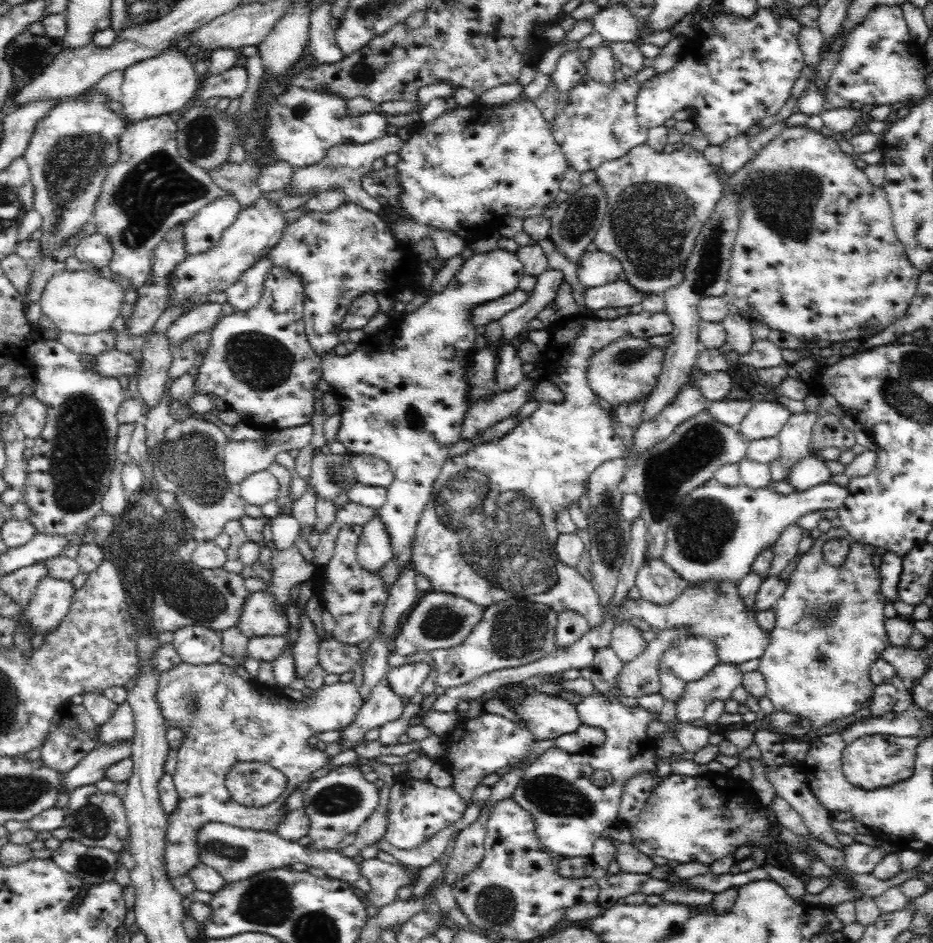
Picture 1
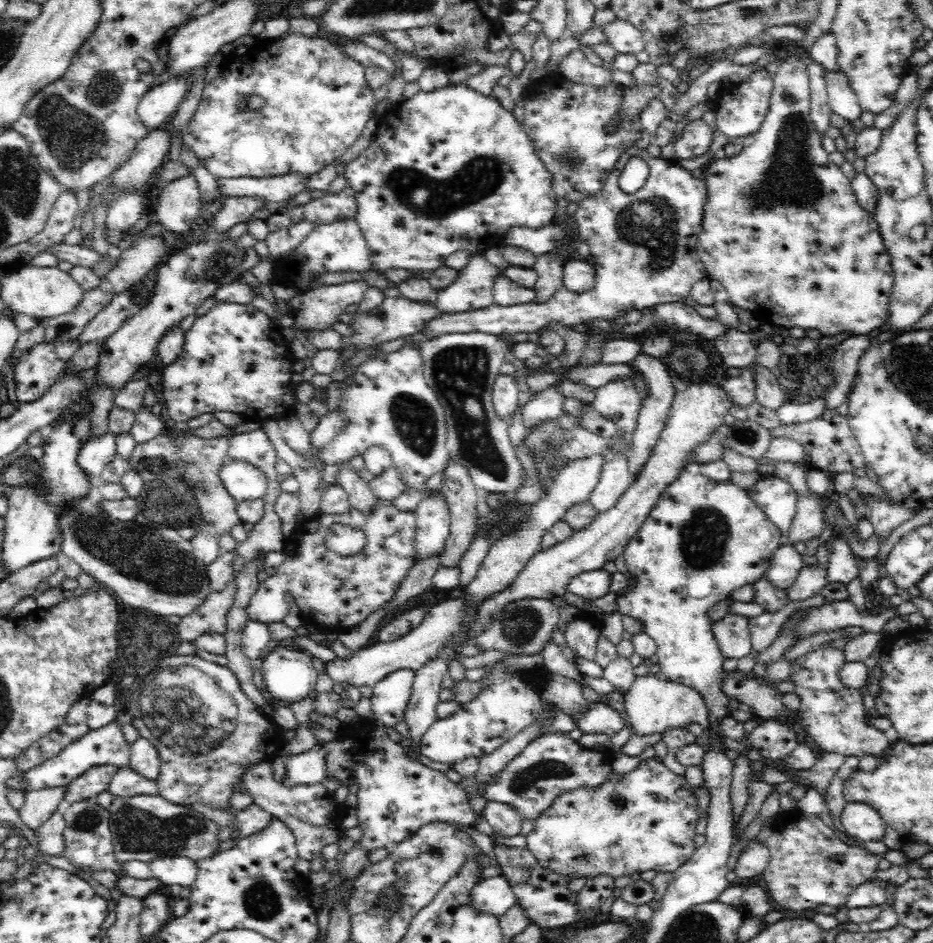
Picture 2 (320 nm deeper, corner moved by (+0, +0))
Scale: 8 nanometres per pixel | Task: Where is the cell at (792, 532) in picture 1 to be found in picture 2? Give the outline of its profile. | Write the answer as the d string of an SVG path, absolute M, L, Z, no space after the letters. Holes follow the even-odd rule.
M814 494L798 495L786 543L808 541L819 537L825 527L822 499Z

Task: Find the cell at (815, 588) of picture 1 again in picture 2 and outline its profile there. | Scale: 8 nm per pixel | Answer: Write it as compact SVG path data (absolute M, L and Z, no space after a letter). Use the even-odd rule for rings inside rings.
M823 644L817 650L794 659L791 664L791 678L796 685L796 695L800 699L799 714L804 730L811 736L822 752L840 754L846 758L867 755L884 758L896 741L890 741L884 731L880 731L867 721L862 696L858 689L848 688L838 679L838 670L844 666L841 650Z

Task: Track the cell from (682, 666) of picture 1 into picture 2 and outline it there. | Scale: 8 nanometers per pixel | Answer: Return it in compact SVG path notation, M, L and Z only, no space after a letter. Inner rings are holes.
M728 613L713 624L712 630L724 658L744 658L753 652L747 616Z

